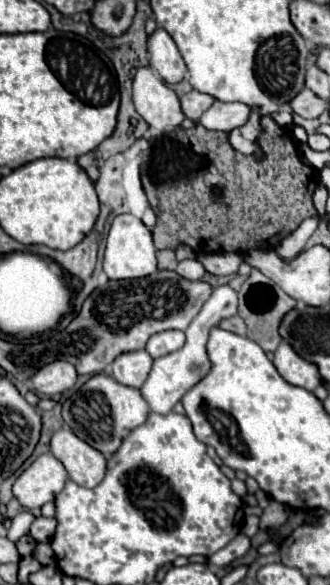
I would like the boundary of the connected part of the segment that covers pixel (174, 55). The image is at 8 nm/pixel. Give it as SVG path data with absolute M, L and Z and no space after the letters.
M156 28L148 36L148 54L150 54L150 66L168 82L180 82L186 74L184 58L178 52L178 46L174 44L172 36L164 28Z

